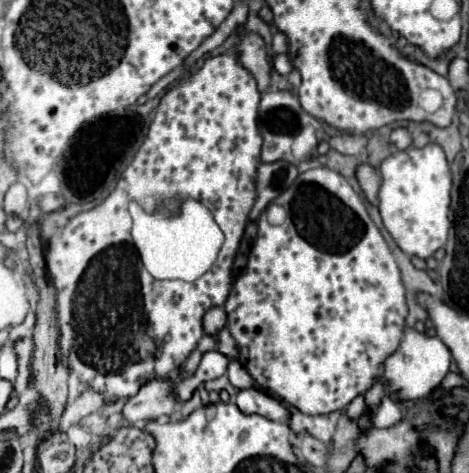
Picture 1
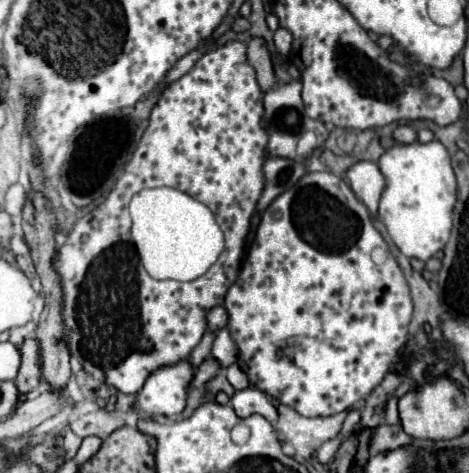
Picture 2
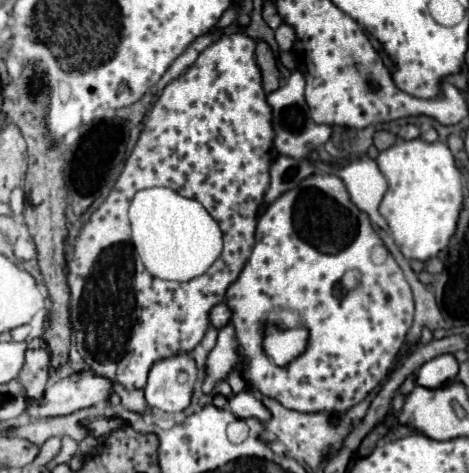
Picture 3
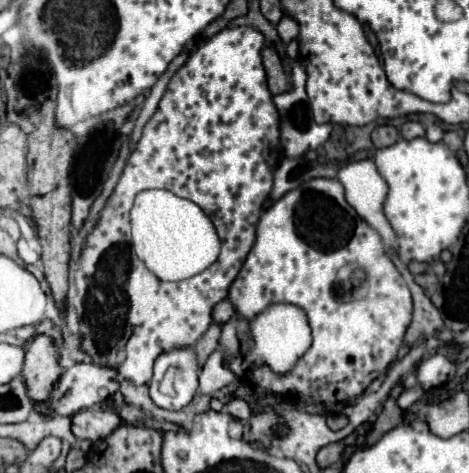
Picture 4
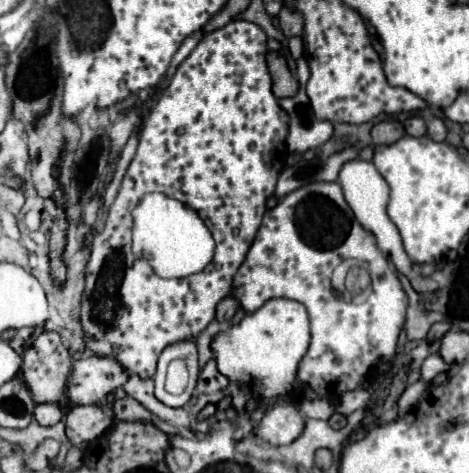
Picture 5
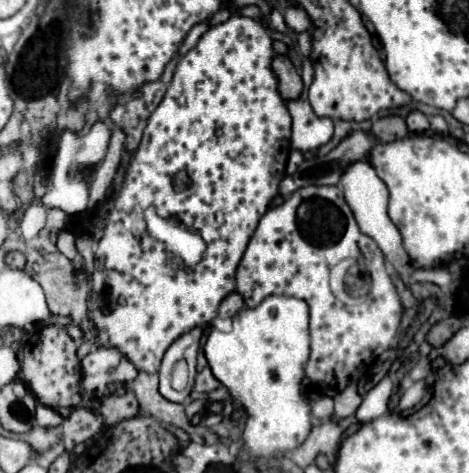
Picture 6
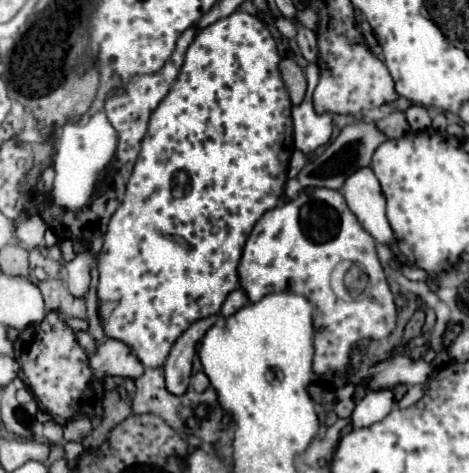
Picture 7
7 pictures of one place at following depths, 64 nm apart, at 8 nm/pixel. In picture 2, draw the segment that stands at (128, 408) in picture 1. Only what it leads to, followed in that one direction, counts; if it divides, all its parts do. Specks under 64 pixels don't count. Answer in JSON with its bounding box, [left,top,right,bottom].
[132,360,194,416]

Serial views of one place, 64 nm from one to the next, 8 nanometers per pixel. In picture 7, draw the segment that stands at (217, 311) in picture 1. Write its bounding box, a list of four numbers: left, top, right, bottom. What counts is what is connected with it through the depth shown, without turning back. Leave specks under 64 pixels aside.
[220,290,248,318]

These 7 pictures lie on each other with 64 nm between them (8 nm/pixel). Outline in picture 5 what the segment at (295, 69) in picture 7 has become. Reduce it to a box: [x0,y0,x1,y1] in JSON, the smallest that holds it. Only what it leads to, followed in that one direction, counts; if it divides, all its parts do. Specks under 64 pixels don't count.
[266,52,296,98]

